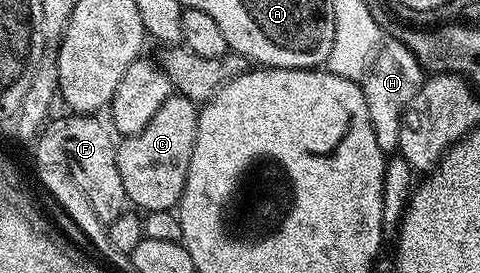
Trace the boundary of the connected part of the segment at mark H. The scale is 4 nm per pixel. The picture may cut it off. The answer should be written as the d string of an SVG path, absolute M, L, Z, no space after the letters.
M388 40L382 44L361 84L364 89L364 101L367 102L368 116L372 129L375 130L376 145L386 155L397 151L402 113L422 87L424 80L424 70L405 45L397 40Z

